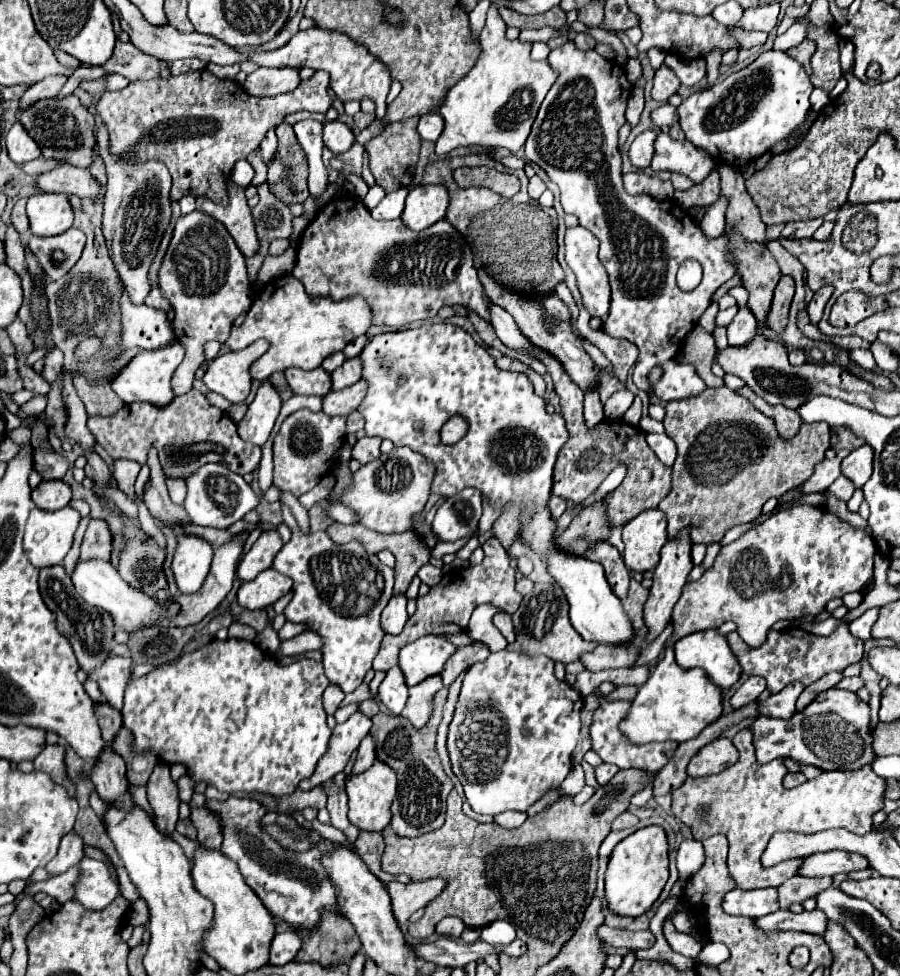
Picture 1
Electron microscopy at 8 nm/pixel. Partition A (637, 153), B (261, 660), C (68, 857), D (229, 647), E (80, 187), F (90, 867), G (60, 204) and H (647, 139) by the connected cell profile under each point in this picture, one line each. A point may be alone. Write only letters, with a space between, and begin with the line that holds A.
A H
B D
C
E
F
G

